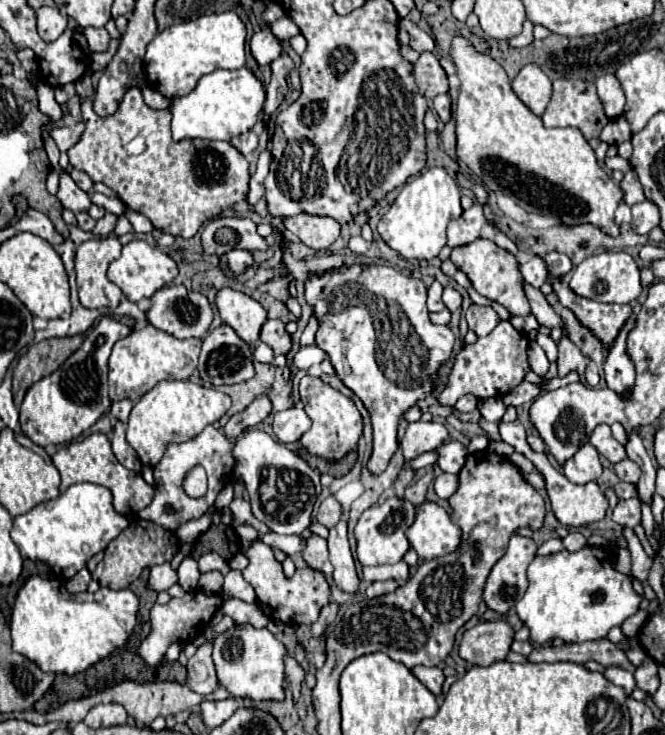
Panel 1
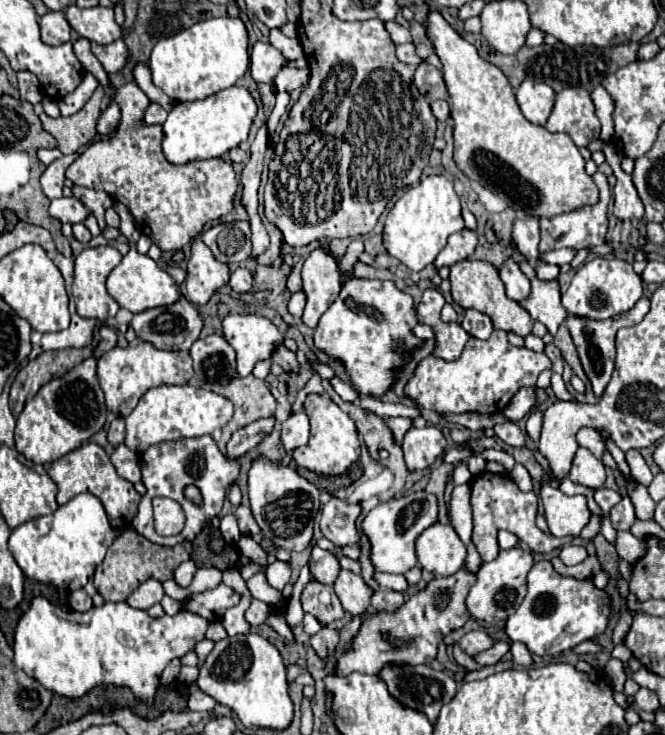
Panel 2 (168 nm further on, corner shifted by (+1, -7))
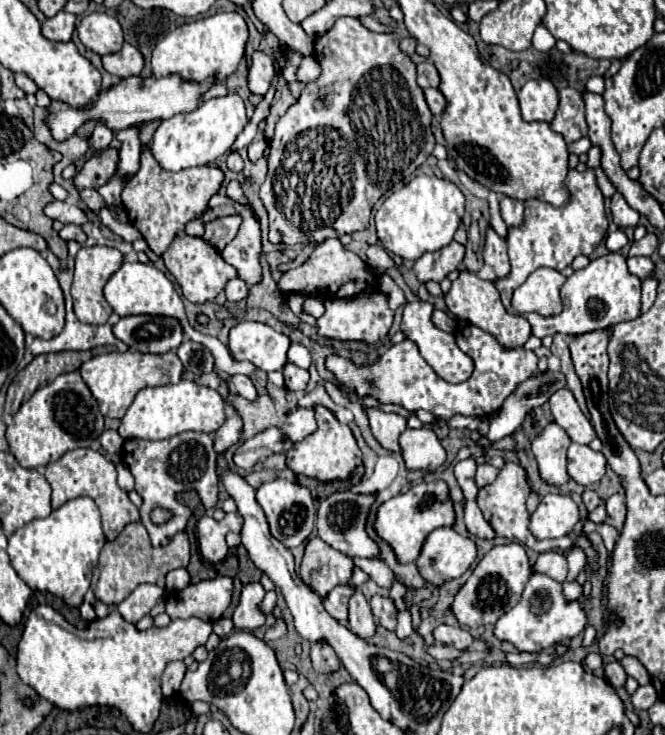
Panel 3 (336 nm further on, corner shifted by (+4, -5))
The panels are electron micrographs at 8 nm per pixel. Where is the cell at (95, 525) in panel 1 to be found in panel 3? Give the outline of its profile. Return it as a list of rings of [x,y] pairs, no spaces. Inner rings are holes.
[[[74,498],[46,518],[30,520],[8,538],[8,556],[18,576],[32,590],[46,590],[60,596],[70,606],[80,606],[90,586],[98,554],[106,538],[100,512],[92,498]]]

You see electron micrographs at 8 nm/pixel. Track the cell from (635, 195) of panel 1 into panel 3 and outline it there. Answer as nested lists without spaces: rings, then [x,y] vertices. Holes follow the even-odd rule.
[[[616,192],[616,194],[612,196],[610,212],[612,212],[612,220],[614,220],[614,224],[620,226],[620,228],[626,228],[626,226],[636,228],[638,218],[640,218],[640,214],[638,214],[634,208],[628,206],[628,202],[624,200],[624,196],[622,196],[620,192]]]

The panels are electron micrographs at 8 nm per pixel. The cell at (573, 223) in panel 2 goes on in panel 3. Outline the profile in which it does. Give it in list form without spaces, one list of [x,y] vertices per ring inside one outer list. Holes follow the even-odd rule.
[[[592,168],[586,172],[570,170],[566,178],[566,186],[572,194],[570,202],[564,208],[552,208],[548,202],[540,200],[528,200],[524,202],[524,226],[520,230],[508,230],[508,254],[510,254],[510,264],[512,272],[504,280],[496,280],[496,288],[502,296],[502,304],[510,308],[510,298],[512,292],[536,270],[536,268],[554,268],[562,270],[570,266],[574,256],[584,254],[588,256],[606,236],[608,230],[608,218],[604,210],[604,196],[598,188],[596,174]]]

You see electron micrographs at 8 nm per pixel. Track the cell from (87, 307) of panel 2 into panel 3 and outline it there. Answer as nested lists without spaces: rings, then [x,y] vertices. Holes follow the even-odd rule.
[[[92,246],[92,248],[80,248],[76,254],[76,270],[74,270],[74,282],[72,282],[72,298],[74,298],[74,314],[80,322],[86,324],[104,324],[108,316],[112,314],[112,306],[106,302],[102,288],[106,280],[122,266],[124,256],[116,248],[108,246]]]

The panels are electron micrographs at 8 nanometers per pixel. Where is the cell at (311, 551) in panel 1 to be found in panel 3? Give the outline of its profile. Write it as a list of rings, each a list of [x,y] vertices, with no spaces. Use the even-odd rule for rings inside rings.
[[[310,538],[300,564],[300,578],[318,594],[328,594],[338,584],[348,584],[352,576],[352,560],[322,542]]]

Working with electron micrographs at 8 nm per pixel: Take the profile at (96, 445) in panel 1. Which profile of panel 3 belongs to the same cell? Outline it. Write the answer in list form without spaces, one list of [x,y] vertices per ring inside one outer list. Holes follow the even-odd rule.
[[[78,448],[66,452],[60,460],[52,462],[46,466],[46,480],[52,486],[52,508],[60,508],[64,502],[78,498],[78,496],[88,496],[96,502],[102,514],[102,526],[104,526],[104,536],[108,540],[116,538],[128,522],[138,522],[138,508],[132,504],[128,498],[128,492],[122,490],[116,482],[116,468],[114,464],[100,452],[92,448]]]

